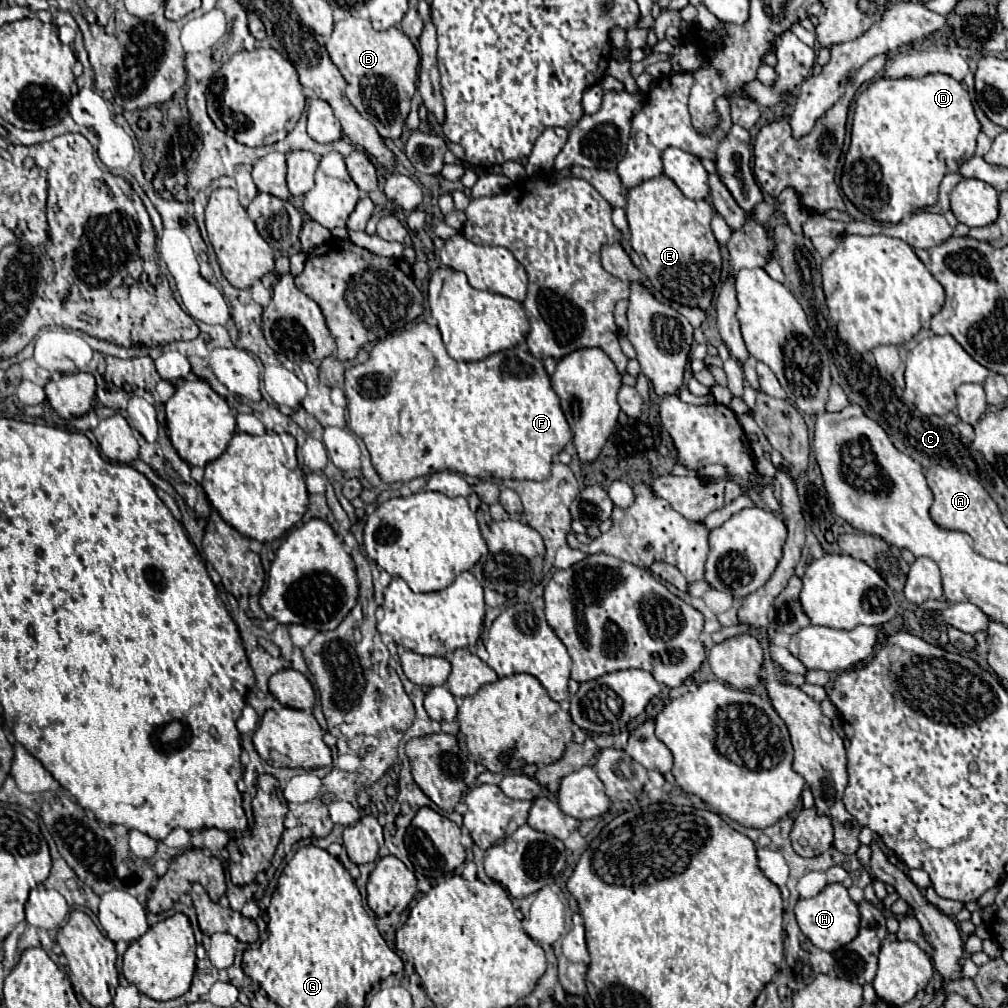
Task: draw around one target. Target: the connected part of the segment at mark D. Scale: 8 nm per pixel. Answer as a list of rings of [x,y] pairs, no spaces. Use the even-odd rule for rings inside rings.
[[[930,73],[924,77],[876,79],[856,99],[852,119],[852,143],[846,153],[842,189],[854,205],[876,221],[898,223],[918,207],[938,201],[938,185],[946,173],[958,171],[960,163],[976,153],[976,137],[980,121],[974,113],[974,103],[968,89],[950,75]]]

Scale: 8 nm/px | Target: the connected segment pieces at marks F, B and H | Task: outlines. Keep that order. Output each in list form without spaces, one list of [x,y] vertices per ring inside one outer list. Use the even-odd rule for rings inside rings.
[[[426,321],[413,322],[410,329],[404,328],[396,334],[387,335],[384,339],[378,340],[374,345],[374,349],[370,351],[370,359],[366,363],[354,365],[350,369],[346,369],[346,385],[344,385],[346,397],[348,397],[348,427],[364,441],[366,449],[370,451],[370,457],[374,461],[374,469],[378,471],[378,475],[382,477],[384,483],[394,483],[394,481],[402,481],[408,483],[416,477],[424,477],[424,475],[432,475],[434,471],[458,471],[464,475],[472,475],[472,477],[480,477],[480,479],[530,479],[530,481],[542,481],[548,479],[550,475],[550,467],[554,457],[566,447],[566,443],[572,441],[572,431],[570,425],[562,413],[560,407],[560,399],[556,395],[556,391],[552,389],[550,377],[542,365],[542,359],[534,357],[530,351],[522,349],[522,347],[514,347],[514,349],[506,349],[500,353],[494,353],[482,361],[476,363],[458,363],[454,361],[442,339],[440,339],[440,331],[436,325],[430,325]]]
[[[350,15],[334,25],[334,31],[326,41],[326,51],[344,75],[348,83],[346,95],[356,111],[366,117],[384,139],[398,139],[410,113],[410,99],[418,81],[420,59],[412,41],[396,27],[376,31],[368,19]]]
[[[832,883],[826,885],[824,891],[820,891],[814,897],[808,899],[800,899],[796,903],[796,919],[798,925],[802,929],[802,933],[818,947],[824,951],[836,951],[842,945],[850,943],[856,935],[858,935],[858,923],[860,923],[860,911],[858,911],[858,903],[854,903],[848,895],[848,889],[842,883]]]

